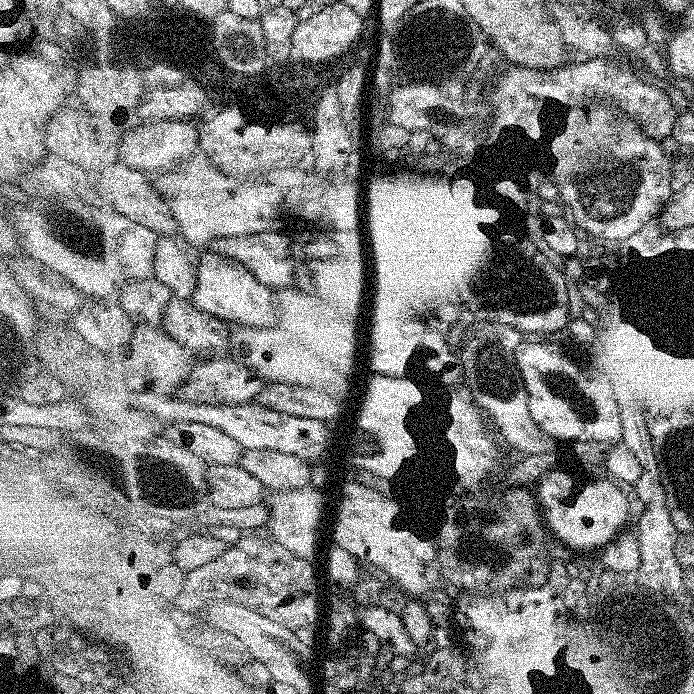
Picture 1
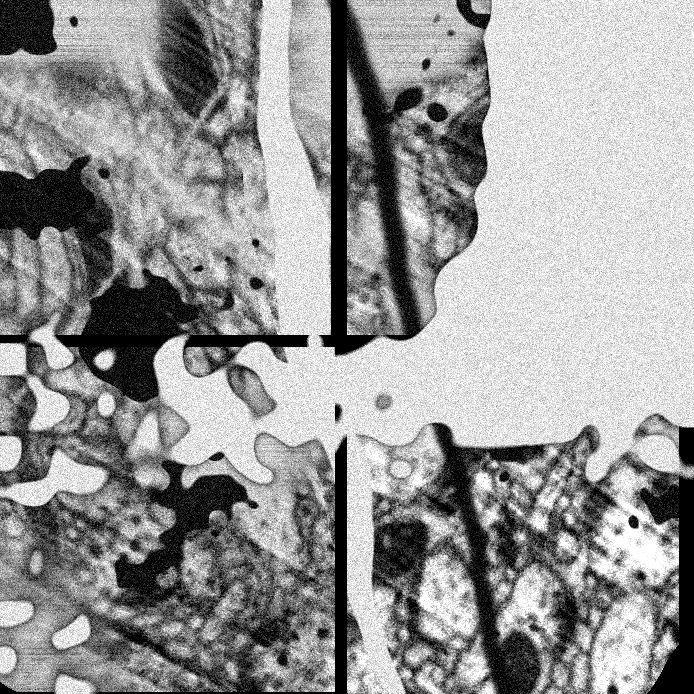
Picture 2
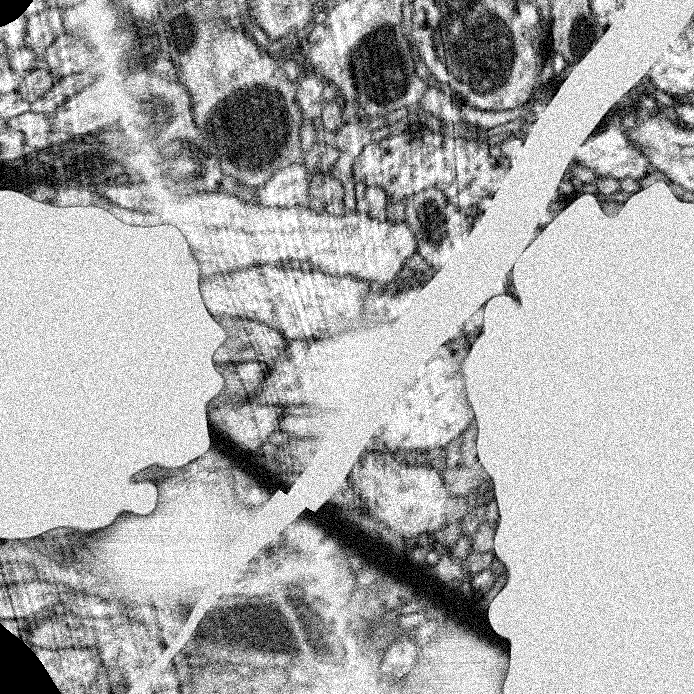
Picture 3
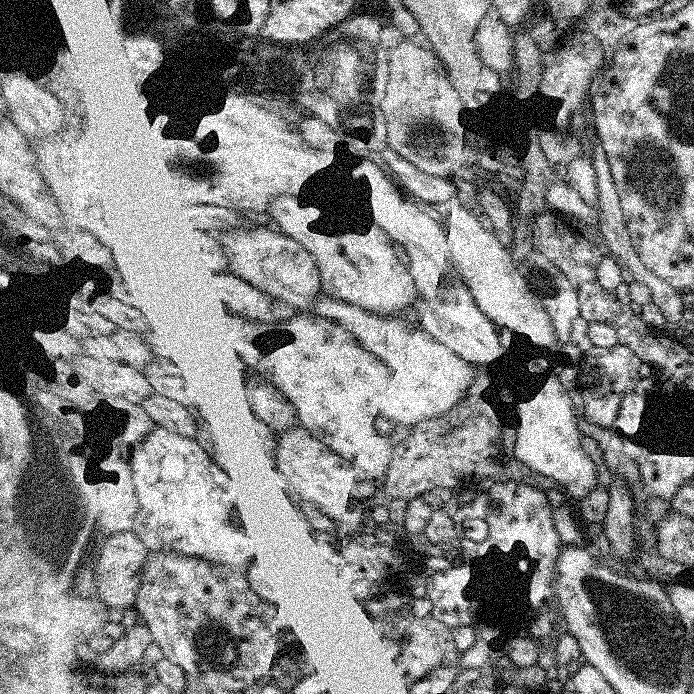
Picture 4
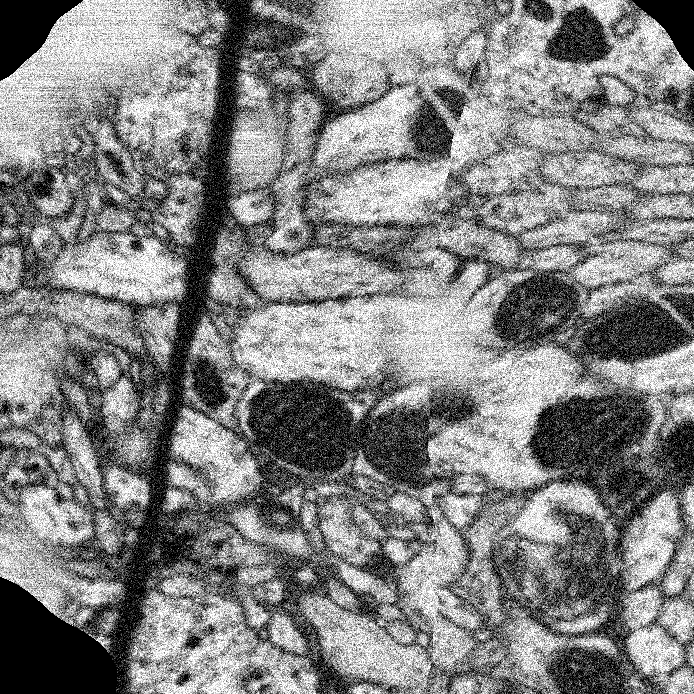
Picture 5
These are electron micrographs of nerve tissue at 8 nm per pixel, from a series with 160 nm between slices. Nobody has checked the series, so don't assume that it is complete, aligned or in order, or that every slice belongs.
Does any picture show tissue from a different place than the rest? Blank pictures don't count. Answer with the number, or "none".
none

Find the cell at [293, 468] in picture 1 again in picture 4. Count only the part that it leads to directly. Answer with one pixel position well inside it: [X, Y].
[171, 415]

